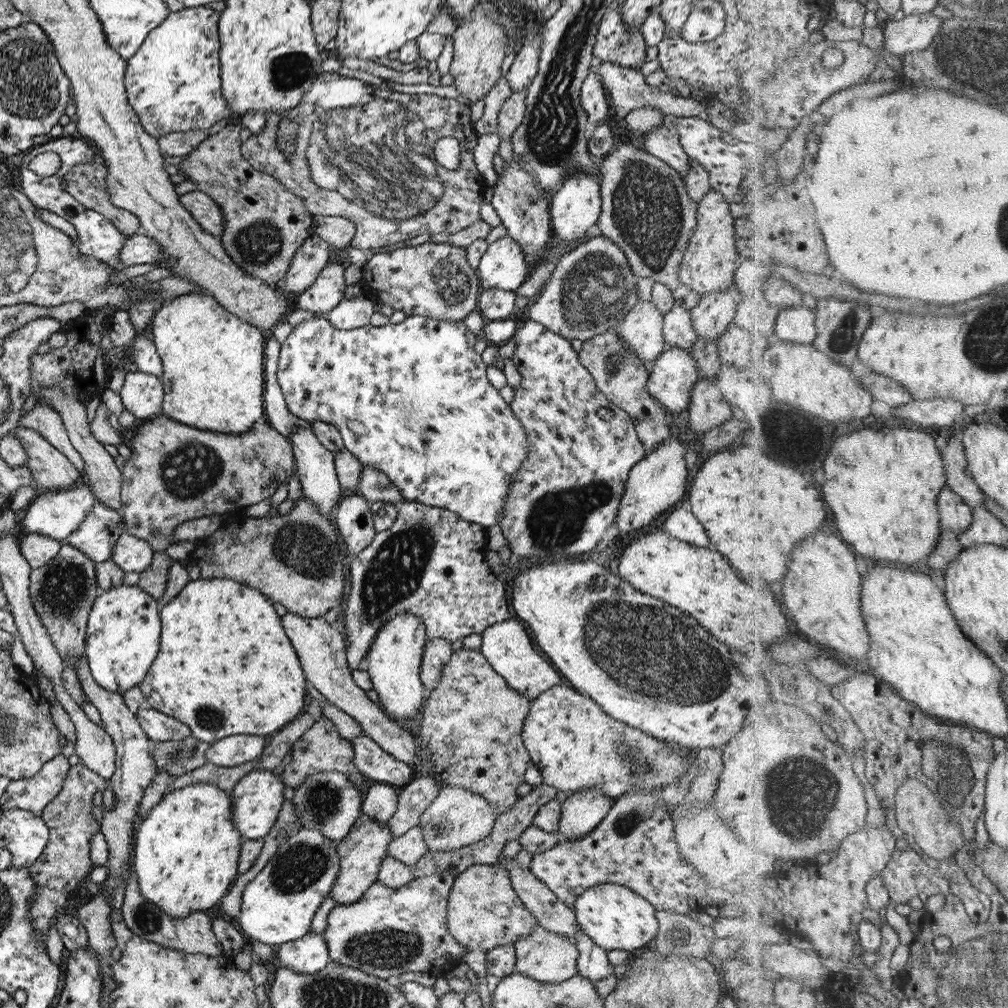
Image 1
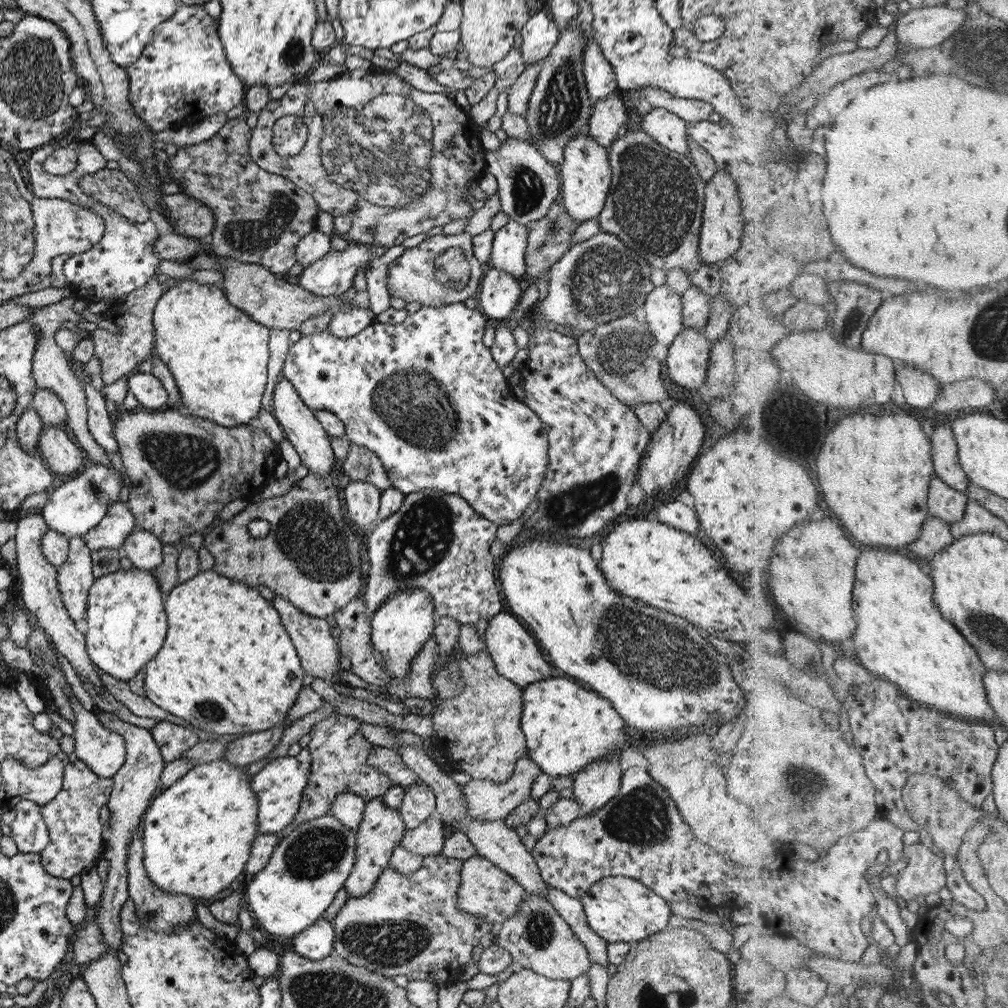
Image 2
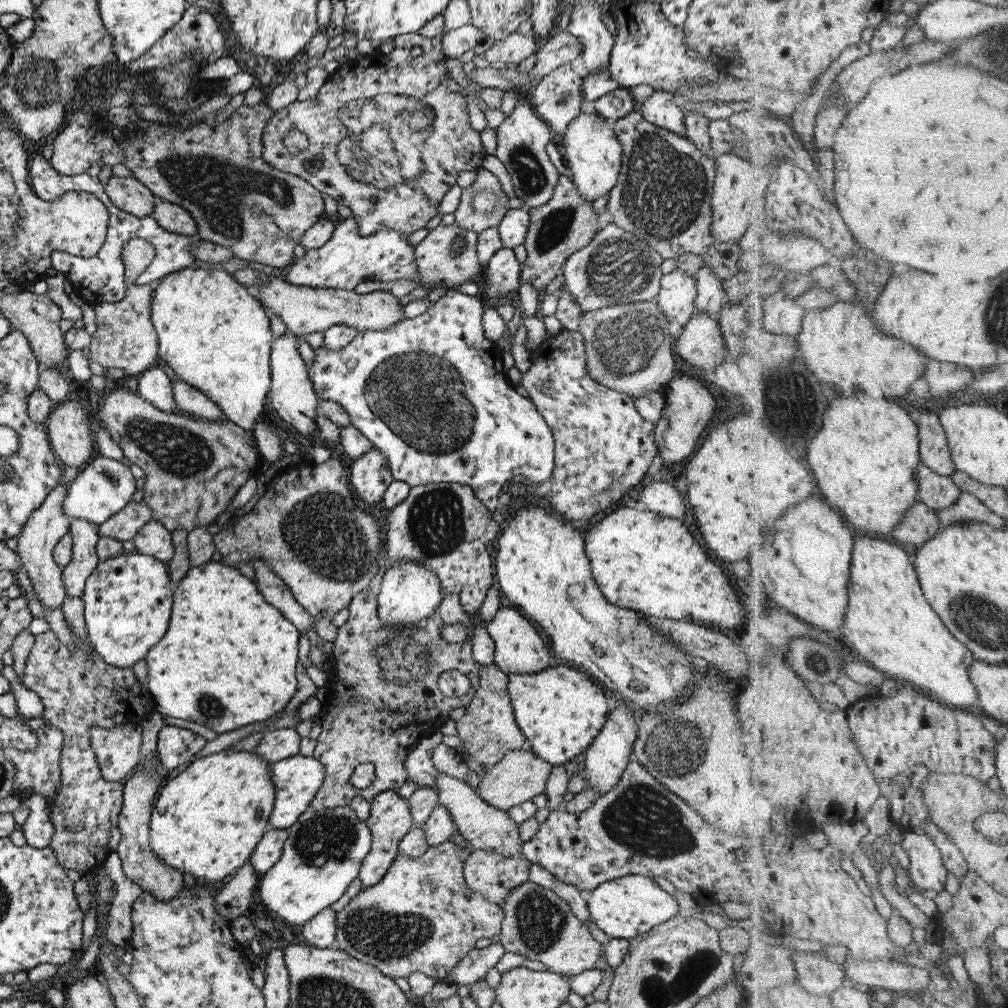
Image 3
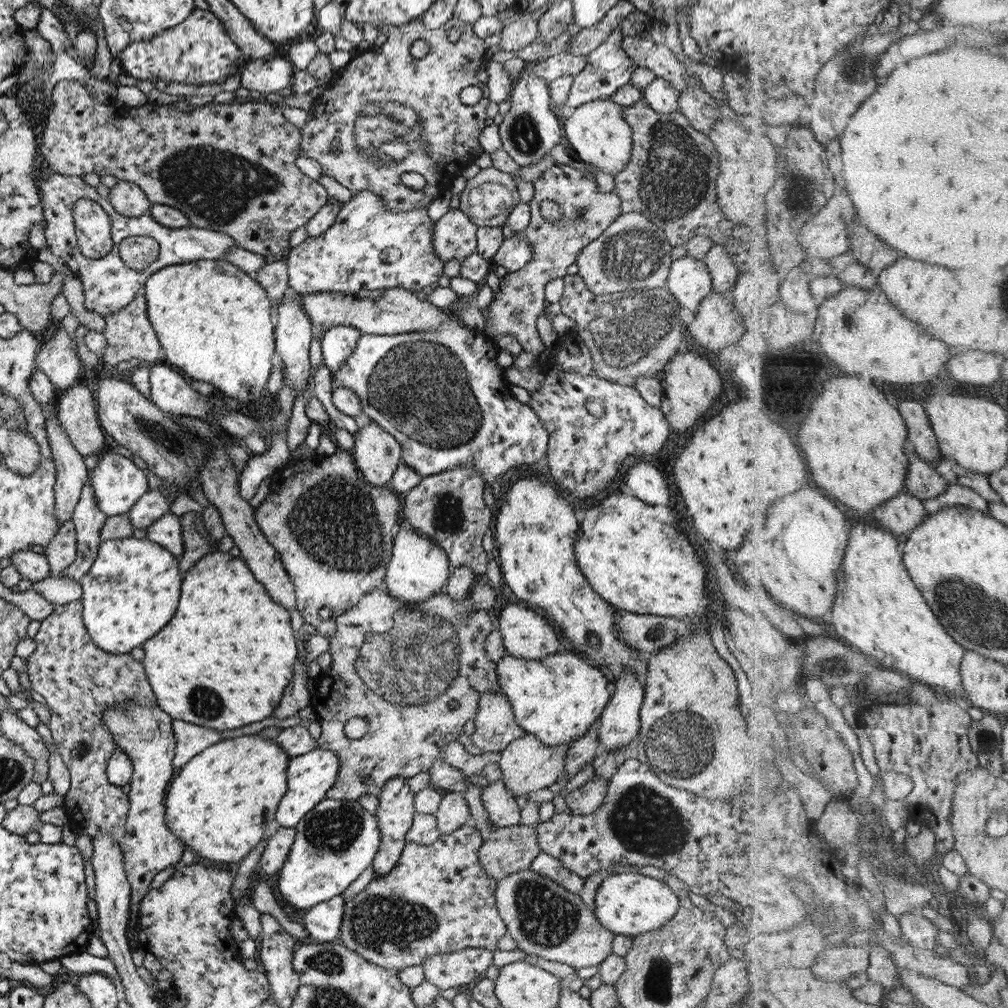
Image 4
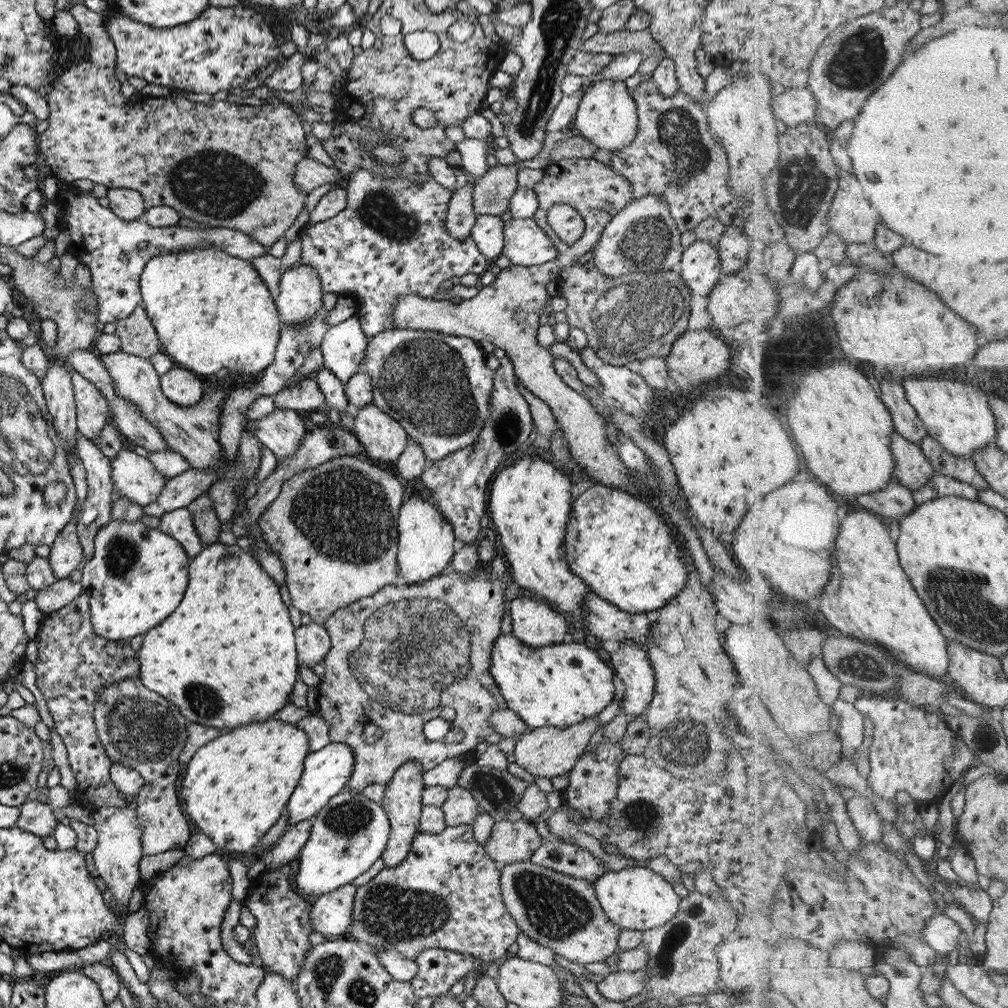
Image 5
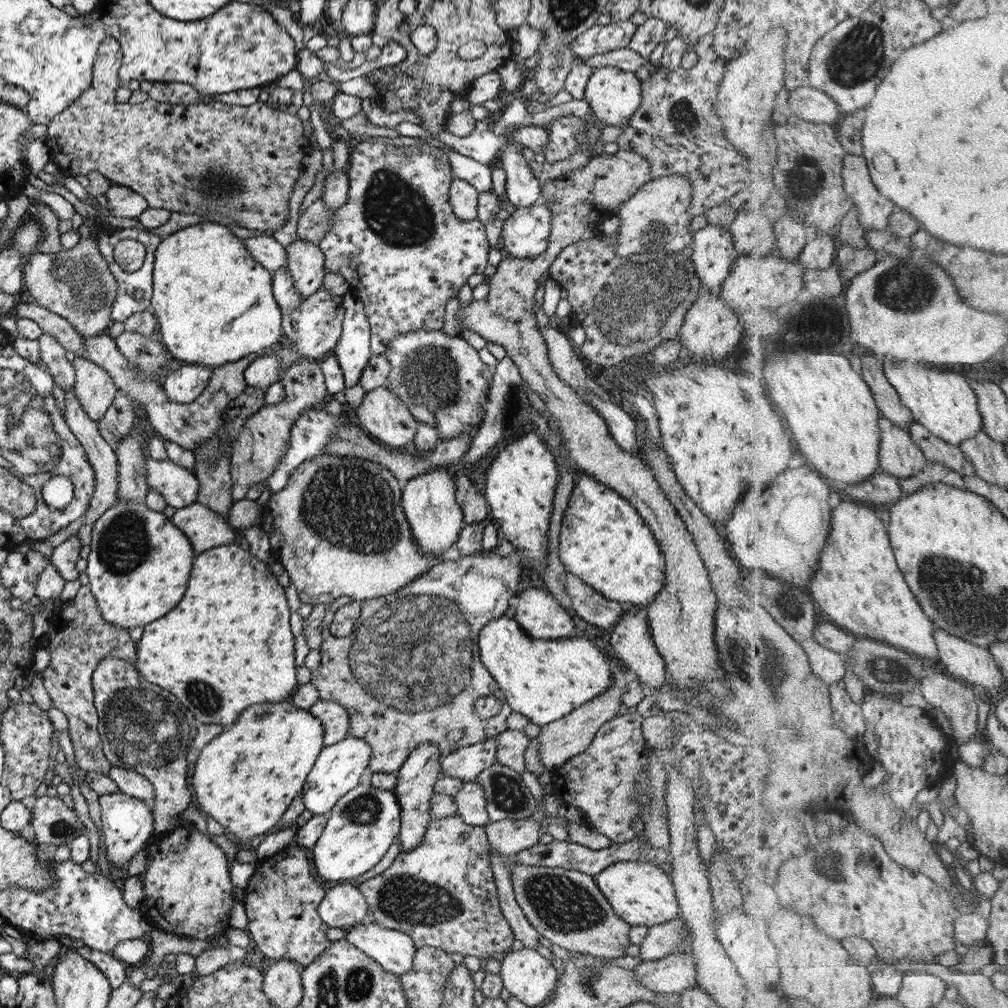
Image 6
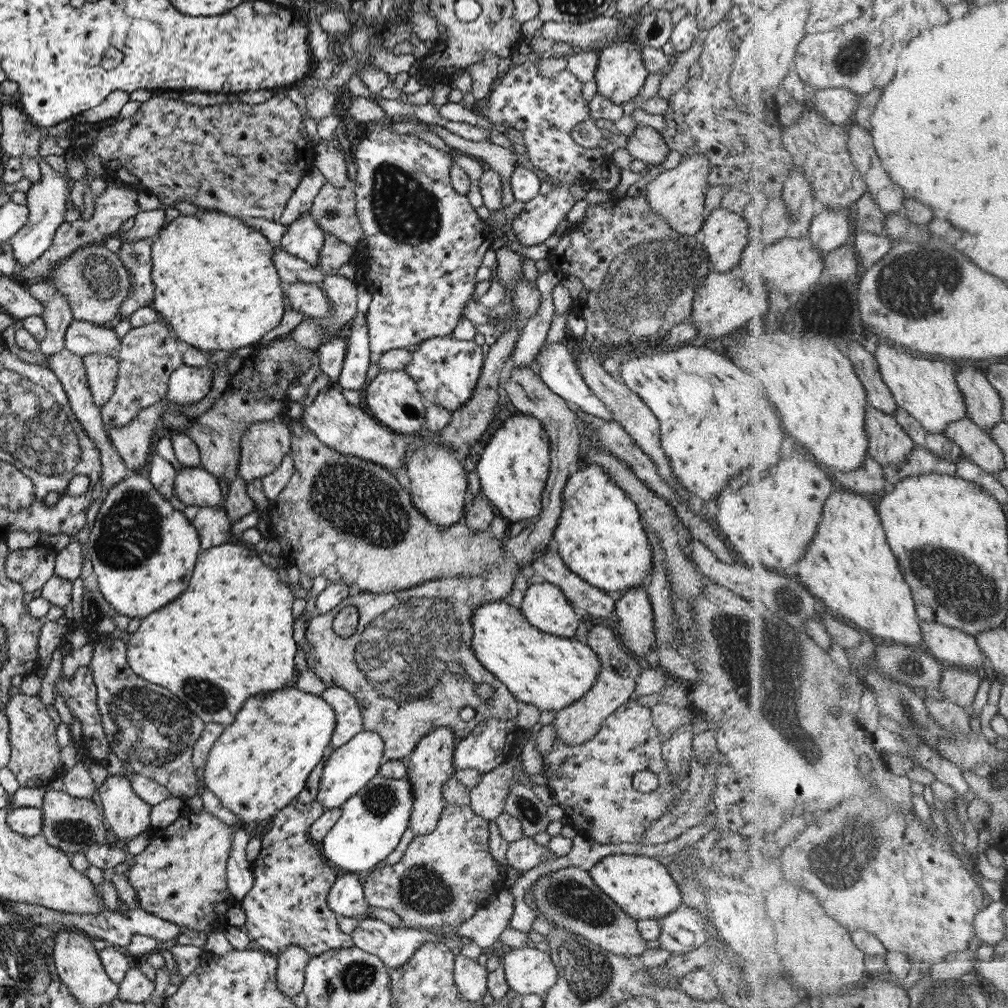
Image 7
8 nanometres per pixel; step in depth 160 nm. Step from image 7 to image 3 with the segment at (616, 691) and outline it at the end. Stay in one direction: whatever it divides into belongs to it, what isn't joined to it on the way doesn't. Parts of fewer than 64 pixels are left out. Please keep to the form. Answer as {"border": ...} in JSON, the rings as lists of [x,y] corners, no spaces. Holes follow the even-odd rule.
{"border":[[[529,746],[505,752],[494,764],[487,768],[485,775],[479,779],[477,794],[489,806],[500,811],[507,811],[511,806],[532,800],[545,790],[545,783],[553,766],[540,759]]]}

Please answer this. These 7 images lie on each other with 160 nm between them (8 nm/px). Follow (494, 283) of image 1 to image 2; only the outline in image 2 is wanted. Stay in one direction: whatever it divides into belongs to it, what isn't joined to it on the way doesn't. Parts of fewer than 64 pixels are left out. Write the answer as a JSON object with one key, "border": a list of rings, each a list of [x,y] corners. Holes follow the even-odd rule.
{"border":[[[509,219],[504,226],[494,232],[491,252],[484,266],[504,270],[516,281],[526,278],[524,250],[527,233],[527,227],[519,224],[519,221]]]}

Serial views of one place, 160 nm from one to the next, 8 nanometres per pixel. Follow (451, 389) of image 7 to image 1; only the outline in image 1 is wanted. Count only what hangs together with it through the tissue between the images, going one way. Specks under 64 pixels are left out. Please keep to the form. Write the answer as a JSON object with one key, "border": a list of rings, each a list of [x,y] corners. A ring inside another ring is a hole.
{"border":[[[406,316],[397,324],[383,326],[363,325],[354,329],[339,330],[333,328],[325,317],[304,320],[292,327],[287,338],[280,344],[276,381],[280,386],[287,410],[297,418],[309,423],[323,421],[338,428],[343,446],[362,466],[380,470],[396,487],[405,501],[413,501],[454,512],[460,519],[480,524],[486,528],[497,525],[504,513],[504,500],[508,496],[508,486],[521,468],[528,453],[528,440],[522,424],[516,419],[511,407],[506,404],[499,391],[487,381],[485,364],[475,354],[473,344],[476,336],[465,329],[463,321],[435,320],[426,316]]]}

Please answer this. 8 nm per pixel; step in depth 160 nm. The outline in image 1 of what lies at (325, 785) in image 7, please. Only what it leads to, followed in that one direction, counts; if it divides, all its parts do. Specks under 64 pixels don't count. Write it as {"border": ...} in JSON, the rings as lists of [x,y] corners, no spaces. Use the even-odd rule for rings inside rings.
{"border":[[[253,770],[240,778],[229,791],[232,804],[231,821],[233,828],[240,832],[243,839],[262,839],[268,830],[275,825],[277,814],[281,808],[284,784],[282,776],[270,770]]]}

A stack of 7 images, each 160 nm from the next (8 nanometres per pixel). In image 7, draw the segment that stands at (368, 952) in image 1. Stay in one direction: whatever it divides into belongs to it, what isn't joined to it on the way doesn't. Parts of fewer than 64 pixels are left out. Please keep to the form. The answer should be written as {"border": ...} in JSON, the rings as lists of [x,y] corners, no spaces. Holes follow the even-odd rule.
{"border":[[[444,805],[437,824],[425,836],[414,836],[403,856],[392,865],[381,864],[362,883],[362,893],[368,906],[391,911],[407,928],[438,928],[450,924],[455,929],[487,900],[503,888],[498,864],[490,855],[488,822],[478,817],[469,805]]]}

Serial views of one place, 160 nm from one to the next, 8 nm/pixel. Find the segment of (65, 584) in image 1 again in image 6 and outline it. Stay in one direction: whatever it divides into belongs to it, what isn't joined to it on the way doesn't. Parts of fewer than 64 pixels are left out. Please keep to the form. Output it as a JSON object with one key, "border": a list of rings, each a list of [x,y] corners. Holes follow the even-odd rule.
{"border":[[[74,388],[64,392],[64,420],[71,431],[71,434],[79,441],[81,448],[84,450],[88,463],[94,472],[95,482],[94,489],[91,495],[90,503],[87,510],[84,512],[82,525],[78,529],[76,535],[81,545],[89,545],[91,542],[91,529],[94,522],[110,507],[118,498],[118,472],[116,451],[111,448],[110,444],[105,442],[101,436],[97,423],[85,414],[85,411],[79,404]]]}

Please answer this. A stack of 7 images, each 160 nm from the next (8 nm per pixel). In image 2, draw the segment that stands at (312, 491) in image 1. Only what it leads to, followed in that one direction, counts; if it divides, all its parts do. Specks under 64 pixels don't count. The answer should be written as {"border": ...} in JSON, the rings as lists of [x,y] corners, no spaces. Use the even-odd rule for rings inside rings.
{"border":[[[279,374],[273,390],[273,413],[274,419],[283,432],[295,452],[298,454],[301,464],[308,468],[308,472],[324,477],[329,475],[335,464],[334,454],[328,441],[328,434],[323,430],[313,411],[299,398],[297,391],[287,379]]]}

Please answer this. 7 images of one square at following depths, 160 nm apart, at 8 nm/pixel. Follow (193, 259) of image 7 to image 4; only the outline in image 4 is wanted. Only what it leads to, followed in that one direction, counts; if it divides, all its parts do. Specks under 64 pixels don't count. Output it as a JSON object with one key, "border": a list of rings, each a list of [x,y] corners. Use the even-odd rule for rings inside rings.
{"border":[[[225,259],[198,260],[159,268],[145,279],[141,293],[145,299],[146,317],[164,353],[164,365],[171,364],[194,380],[209,382],[215,394],[238,400],[239,406],[260,397],[276,355],[273,350],[274,319],[265,289],[251,275]]]}

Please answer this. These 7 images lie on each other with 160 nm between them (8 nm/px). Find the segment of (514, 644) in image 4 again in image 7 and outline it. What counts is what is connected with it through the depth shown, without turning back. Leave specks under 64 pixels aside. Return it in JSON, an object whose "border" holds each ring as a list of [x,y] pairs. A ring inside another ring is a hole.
{"border":[[[536,580],[531,586],[527,587],[518,610],[525,618],[526,622],[529,622],[533,628],[537,628],[539,632],[549,633],[553,636],[560,636],[568,639],[574,636],[581,620],[586,622],[584,618],[575,615],[570,602],[565,598],[563,592],[561,592],[557,586],[542,580]]]}

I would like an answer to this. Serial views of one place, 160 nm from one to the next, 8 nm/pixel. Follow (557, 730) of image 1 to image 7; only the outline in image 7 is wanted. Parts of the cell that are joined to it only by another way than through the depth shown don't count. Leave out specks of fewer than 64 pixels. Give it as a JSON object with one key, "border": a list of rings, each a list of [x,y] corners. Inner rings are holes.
{"border":[[[505,601],[477,606],[471,616],[470,645],[481,666],[501,682],[515,701],[542,710],[561,710],[577,702],[595,682],[599,659],[586,645],[533,628],[517,608]]]}

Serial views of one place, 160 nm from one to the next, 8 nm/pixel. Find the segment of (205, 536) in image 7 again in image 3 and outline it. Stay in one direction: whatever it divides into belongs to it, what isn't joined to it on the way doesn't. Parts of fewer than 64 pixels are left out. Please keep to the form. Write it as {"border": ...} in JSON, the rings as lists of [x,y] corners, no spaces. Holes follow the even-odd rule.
{"border":[[[151,518],[135,533],[131,541],[137,554],[153,556],[155,560],[166,563],[173,555],[171,537],[171,533],[160,522]]]}

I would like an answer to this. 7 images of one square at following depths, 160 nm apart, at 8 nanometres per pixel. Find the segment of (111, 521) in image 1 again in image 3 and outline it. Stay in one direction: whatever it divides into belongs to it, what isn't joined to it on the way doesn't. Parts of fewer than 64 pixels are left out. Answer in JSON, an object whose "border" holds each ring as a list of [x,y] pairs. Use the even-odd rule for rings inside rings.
{"border":[[[129,501],[119,512],[98,524],[99,537],[108,536],[119,542],[132,540],[135,533],[152,518],[152,510],[143,502]]]}

